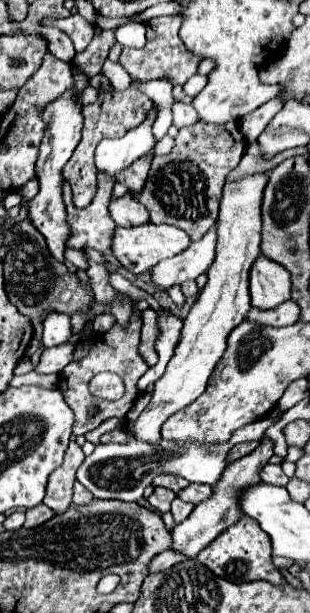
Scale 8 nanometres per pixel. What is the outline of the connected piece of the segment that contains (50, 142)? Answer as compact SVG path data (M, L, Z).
M70 64L70 72L74 76L74 86L68 88L64 94L60 94L56 100L52 100L52 104L46 104L40 112L46 130L44 130L44 138L40 144L40 156L36 160L36 176L40 182L40 192L28 200L28 216L32 220L32 224L46 236L48 242L48 250L50 254L58 260L64 262L64 250L66 250L66 240L68 240L68 222L66 222L66 210L64 210L64 202L62 202L62 168L66 166L66 162L70 160L74 148L80 142L80 130L84 124L84 116L82 116L82 104L78 102L78 92L82 92L88 84L90 78L80 72L74 64Z

